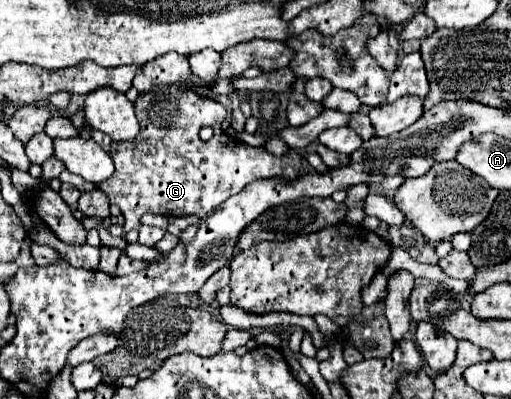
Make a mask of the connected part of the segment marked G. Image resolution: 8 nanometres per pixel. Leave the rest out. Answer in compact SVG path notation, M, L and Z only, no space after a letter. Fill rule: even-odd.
M168 86L140 94L136 116L140 134L134 140L112 144L110 156L116 170L108 180L98 184L98 190L108 196L110 204L120 206L126 218L124 232L138 228L140 216L146 212L164 216L196 214L204 218L254 180L294 180L300 172L302 158L296 150L284 156L272 156L264 148L248 146L222 132L220 120L226 118L226 108L220 102L200 98L192 92L192 86ZM202 126L214 130L212 140L200 140L198 132Z

